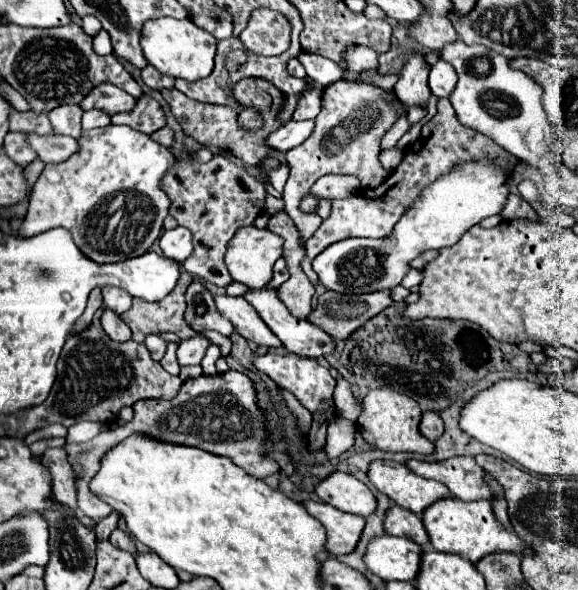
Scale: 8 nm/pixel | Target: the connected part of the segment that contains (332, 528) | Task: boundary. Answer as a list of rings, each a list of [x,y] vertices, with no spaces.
[[[307,500],[305,508],[315,516],[327,530],[327,552],[333,556],[351,554],[365,528],[365,518],[355,514],[345,514],[329,504]]]

